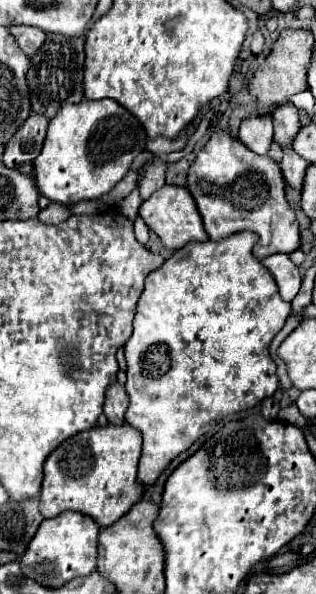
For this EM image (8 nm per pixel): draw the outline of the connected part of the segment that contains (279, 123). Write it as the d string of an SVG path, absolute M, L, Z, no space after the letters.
M294 105L278 107L272 113L272 119L274 119L274 141L280 147L292 147L298 131L300 131L298 109Z

